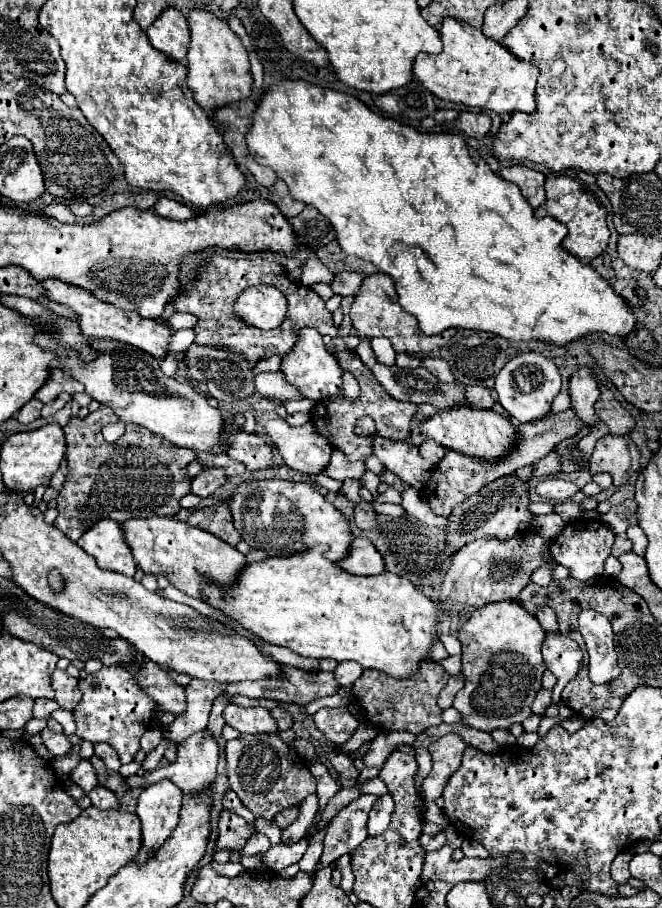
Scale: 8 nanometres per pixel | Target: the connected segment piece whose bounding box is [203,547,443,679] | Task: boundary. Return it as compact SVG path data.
M321 547L307 549L293 557L271 557L261 563L247 565L235 587L219 589L213 583L205 583L203 595L209 599L209 605L225 611L245 629L273 645L289 647L295 653L313 659L329 657L335 661L355 661L363 669L377 669L395 679L409 679L415 675L431 653L433 641L439 637L437 627L443 621L439 603L421 593L409 579L395 573L383 573L377 577L351 575L337 563L325 559Z

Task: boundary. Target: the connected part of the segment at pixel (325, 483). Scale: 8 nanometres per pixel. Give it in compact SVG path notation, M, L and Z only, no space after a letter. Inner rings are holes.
M319 474L319 475L311 475L309 476L313 481L314 485L321 486L327 488L329 491L338 492L340 489L342 482L331 479L326 475Z

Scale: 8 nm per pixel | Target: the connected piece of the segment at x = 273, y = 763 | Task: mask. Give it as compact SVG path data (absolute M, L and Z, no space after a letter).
M241 733L225 745L225 771L231 789L239 795L241 803L255 815L273 821L275 815L287 807L299 805L307 795L315 793L315 777L307 763L281 741L281 737L267 733Z

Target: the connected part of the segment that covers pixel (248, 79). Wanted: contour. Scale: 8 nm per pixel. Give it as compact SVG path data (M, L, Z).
M189 9L187 15L191 43L187 53L187 87L193 91L195 101L211 113L215 107L247 99L251 95L253 77L249 73L249 57L241 39L229 29L229 25L207 9Z

